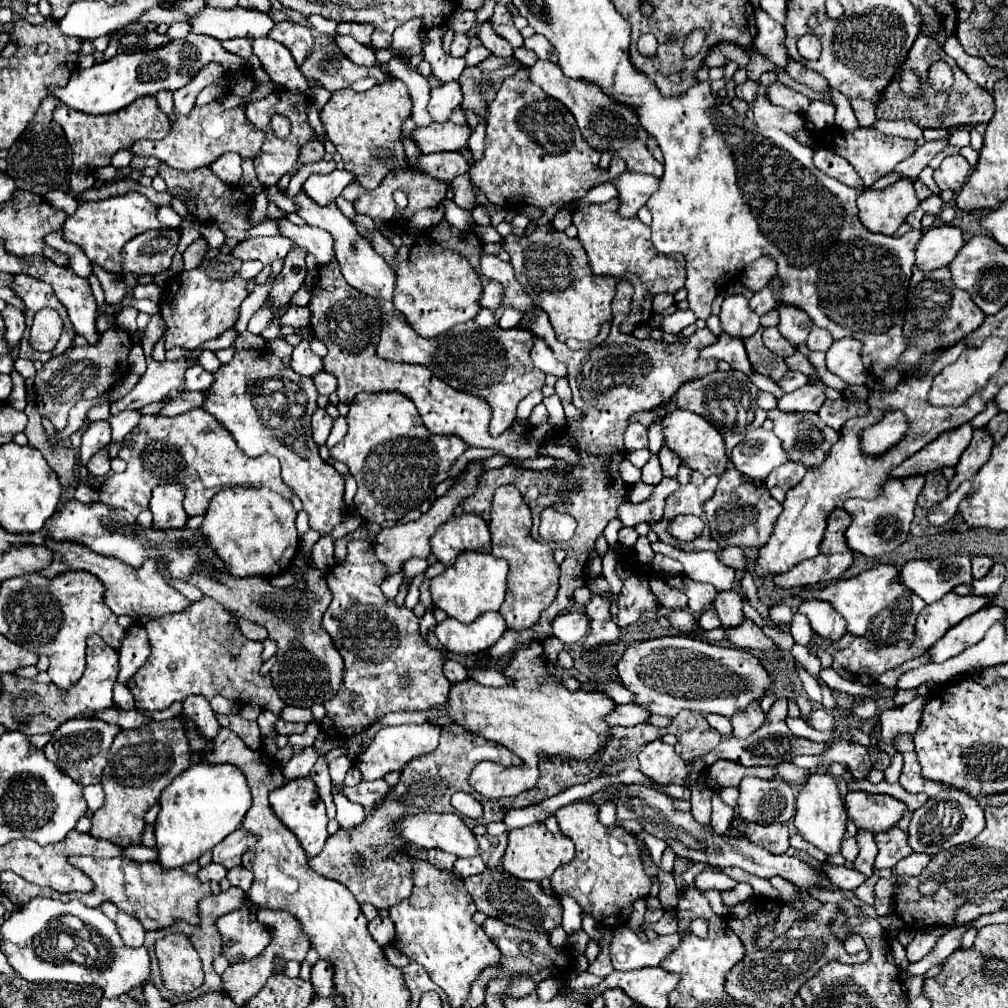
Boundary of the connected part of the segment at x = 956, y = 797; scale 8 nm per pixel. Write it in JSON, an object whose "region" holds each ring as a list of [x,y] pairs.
{"region":[[[949,789],[949,791],[941,791],[935,797],[929,797],[923,807],[913,811],[913,817],[909,823],[909,843],[913,851],[927,853],[933,857],[941,849],[949,849],[971,841],[983,829],[985,829],[985,815],[979,803],[961,791]]]}

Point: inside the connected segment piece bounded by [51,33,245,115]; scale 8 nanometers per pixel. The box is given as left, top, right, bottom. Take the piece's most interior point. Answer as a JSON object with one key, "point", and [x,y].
{"point":[109,86]}

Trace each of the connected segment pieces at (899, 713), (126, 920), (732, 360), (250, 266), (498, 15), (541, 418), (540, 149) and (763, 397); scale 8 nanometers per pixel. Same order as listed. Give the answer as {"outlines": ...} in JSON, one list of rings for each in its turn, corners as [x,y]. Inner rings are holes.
{"outlines":[[[[927,685],[917,687],[917,699],[903,705],[903,707],[893,707],[881,713],[881,739],[889,747],[895,747],[895,739],[901,735],[911,735],[915,727],[919,727],[919,715],[925,707],[925,697],[927,697]]],[[[119,911],[115,925],[117,925],[117,931],[119,931],[119,935],[123,937],[125,945],[129,945],[129,947],[141,947],[141,945],[143,945],[145,929],[143,929],[143,925],[139,923],[139,919],[127,915],[125,911]]],[[[721,333],[717,343],[705,347],[701,351],[701,357],[703,359],[721,359],[721,361],[727,361],[733,369],[745,373],[745,375],[751,375],[755,373],[755,369],[751,367],[749,359],[747,359],[747,353],[745,353],[745,347],[743,347],[743,341],[739,337],[731,337],[731,335],[725,335]]],[[[247,261],[247,263],[243,263],[243,267],[241,267],[241,277],[243,277],[243,279],[253,279],[253,277],[259,275],[261,269],[263,269],[263,265],[261,265],[259,261]]],[[[501,3],[495,5],[495,13],[493,13],[493,17],[491,17],[491,23],[493,23],[493,29],[495,29],[501,37],[505,37],[513,47],[521,47],[521,45],[523,45],[523,37],[521,37],[521,33],[515,29],[515,25],[513,25],[513,15],[511,15],[511,11],[507,9],[507,5],[501,5]]],[[[539,403],[539,405],[533,409],[533,413],[531,413],[531,417],[529,417],[529,423],[531,423],[533,427],[537,427],[537,425],[547,423],[547,419],[549,419],[549,413],[547,413],[545,405]]],[[[519,69],[515,75],[507,77],[497,91],[493,103],[487,107],[487,131],[485,131],[485,153],[479,161],[473,161],[469,169],[471,183],[479,187],[487,201],[499,207],[521,207],[521,205],[535,205],[547,209],[551,203],[567,203],[585,197],[585,193],[607,181],[607,173],[597,169],[599,153],[587,147],[581,131],[567,111],[565,105],[543,93],[541,87],[533,85],[527,79],[527,69]]],[[[759,391],[759,395],[757,395],[757,405],[759,405],[761,409],[765,409],[765,411],[771,411],[771,409],[777,407],[777,399],[775,399],[771,393],[767,393],[767,391]]]]}

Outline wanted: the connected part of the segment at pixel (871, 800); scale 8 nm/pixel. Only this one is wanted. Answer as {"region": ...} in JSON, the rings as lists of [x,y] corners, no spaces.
{"region":[[[849,791],[845,795],[845,807],[849,819],[871,833],[893,829],[907,811],[905,803],[895,797],[869,795],[865,791]]]}

